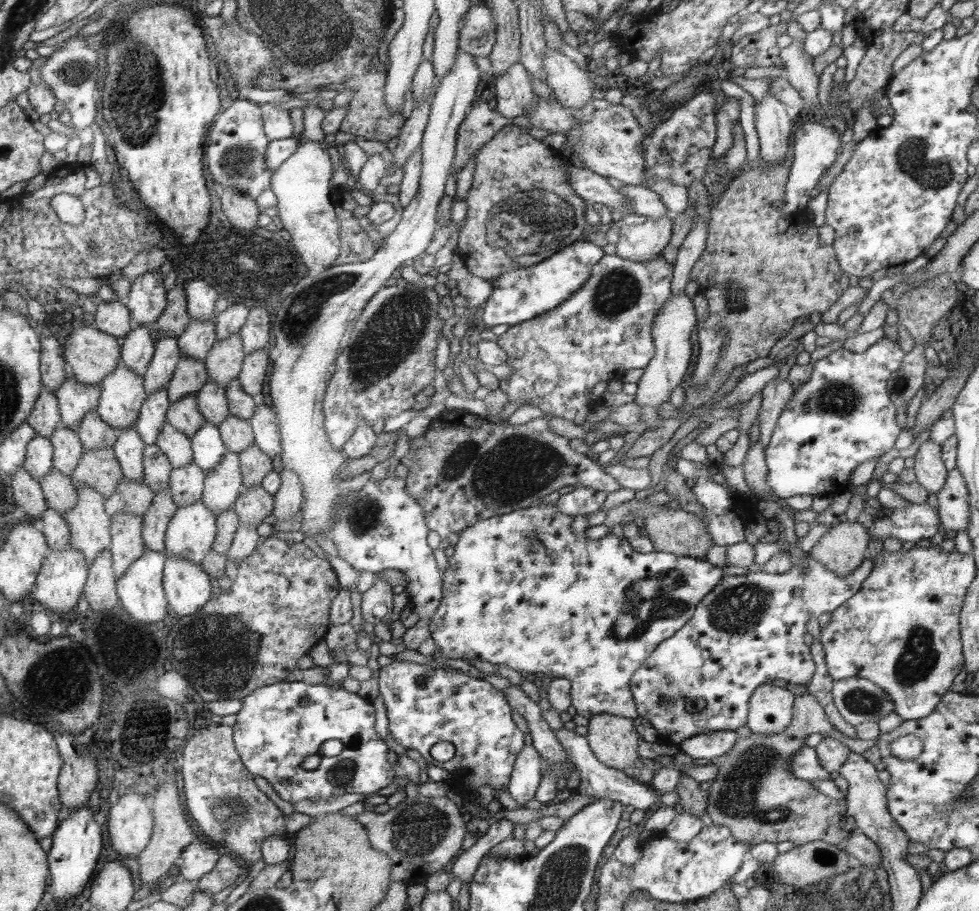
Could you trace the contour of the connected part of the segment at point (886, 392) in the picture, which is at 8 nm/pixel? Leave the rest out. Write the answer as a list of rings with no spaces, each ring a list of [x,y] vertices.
[[[884,336],[862,353],[841,348],[812,362],[811,379],[795,389],[778,419],[769,445],[765,447],[767,480],[775,496],[786,499],[798,494],[812,497],[838,494],[846,488],[856,466],[878,459],[894,448],[896,438],[902,436],[906,428],[902,428],[902,420],[898,420],[898,404],[894,404],[895,390],[890,388],[890,380],[896,380],[894,376],[898,376],[905,356],[906,348],[902,348],[898,340]]]

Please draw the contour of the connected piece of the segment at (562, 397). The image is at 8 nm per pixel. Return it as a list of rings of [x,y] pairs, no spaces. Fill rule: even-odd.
[[[606,255],[604,259],[593,267],[592,278],[584,285],[581,291],[574,293],[569,300],[566,300],[560,306],[553,308],[552,311],[545,312],[544,315],[538,316],[536,319],[526,321],[510,327],[506,332],[501,334],[497,340],[497,343],[502,347],[502,350],[507,354],[508,366],[512,366],[512,374],[506,376],[506,378],[499,380],[499,388],[506,392],[508,400],[516,402],[516,400],[522,400],[523,405],[533,404],[537,406],[543,413],[551,412],[552,416],[558,418],[564,418],[578,426],[584,426],[584,420],[588,416],[588,412],[592,409],[592,402],[590,402],[589,394],[592,389],[598,384],[598,382],[611,381],[614,378],[614,372],[626,372],[626,370],[636,370],[636,368],[643,368],[649,366],[652,362],[654,355],[656,354],[656,342],[653,340],[653,326],[654,319],[657,318],[657,314],[661,311],[661,308],[665,306],[666,301],[673,296],[672,286],[673,284],[673,263],[669,262],[659,255],[654,260],[648,262],[638,262],[637,260],[626,260],[625,257],[614,255]],[[631,326],[638,326],[640,333],[638,337],[634,339],[624,339],[622,334],[626,328]]]

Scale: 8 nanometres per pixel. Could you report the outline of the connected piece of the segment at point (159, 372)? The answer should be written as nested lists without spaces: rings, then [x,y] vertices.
[[[169,334],[162,340],[156,340],[152,360],[143,376],[147,396],[161,388],[168,388],[182,357],[177,338],[175,334]]]

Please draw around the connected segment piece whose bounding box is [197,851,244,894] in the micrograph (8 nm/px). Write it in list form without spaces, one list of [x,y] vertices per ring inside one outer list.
[[[222,851],[215,867],[208,874],[197,880],[197,888],[210,894],[216,894],[216,892],[232,886],[244,871],[244,867],[240,867],[238,860],[234,858],[235,856],[231,853]]]

